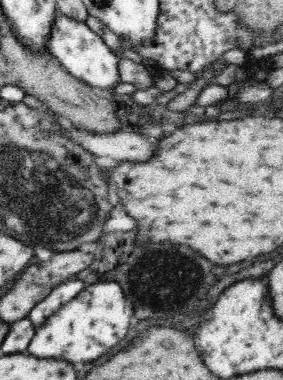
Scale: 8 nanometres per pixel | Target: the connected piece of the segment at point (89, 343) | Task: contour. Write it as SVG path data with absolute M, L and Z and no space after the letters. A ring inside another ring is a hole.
M118 282L92 284L64 304L36 330L28 352L38 358L62 358L70 364L96 360L112 350L128 334L132 314L134 310L126 302L126 296Z

